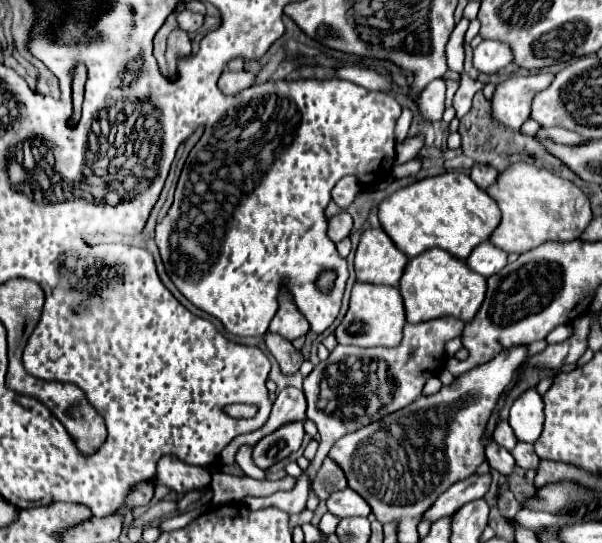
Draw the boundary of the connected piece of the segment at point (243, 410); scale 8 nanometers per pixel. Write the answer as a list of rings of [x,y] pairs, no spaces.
[[[232,405],[232,407],[226,407],[226,413],[232,415],[232,417],[254,417],[256,407],[252,407],[252,405]]]

